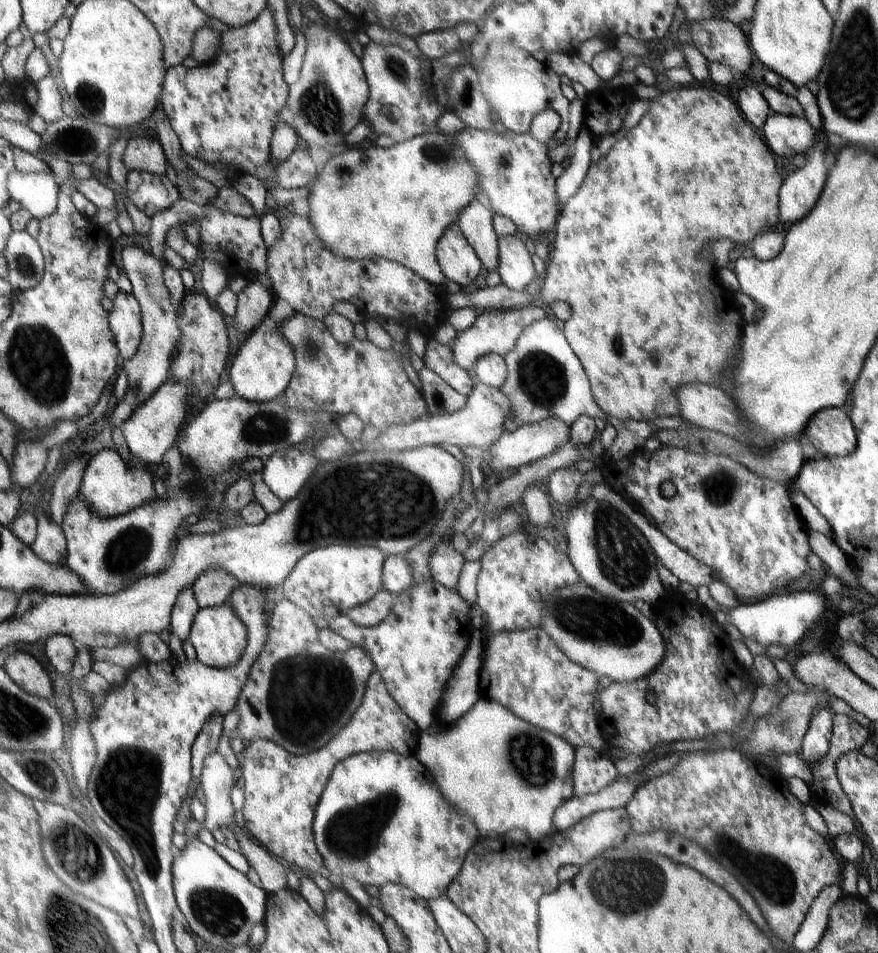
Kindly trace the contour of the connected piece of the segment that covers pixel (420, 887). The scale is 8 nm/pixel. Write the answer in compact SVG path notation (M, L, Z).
M368 751L336 763L318 801L312 825L313 839L326 873L334 872L341 878L350 876L364 887L380 889L386 883L404 885L425 901L445 896L448 885L458 876L465 856L481 836L469 818L455 812L437 789L428 770L414 756Z

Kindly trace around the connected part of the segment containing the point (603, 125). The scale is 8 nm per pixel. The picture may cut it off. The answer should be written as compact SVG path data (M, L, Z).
M640 82L618 90L606 86L589 95L585 102L582 126L587 129L593 142L610 135L621 135L622 122L630 110L629 106L638 100L632 91L637 84Z

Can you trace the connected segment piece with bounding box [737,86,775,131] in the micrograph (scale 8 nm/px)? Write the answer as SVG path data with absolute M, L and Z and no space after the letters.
M757 86L739 90L737 107L742 116L758 131L764 126L766 120L775 113Z

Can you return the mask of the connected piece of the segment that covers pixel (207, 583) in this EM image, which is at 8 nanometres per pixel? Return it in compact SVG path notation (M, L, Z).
M222 567L202 571L191 586L201 609L220 606L228 602L230 595L241 582Z

